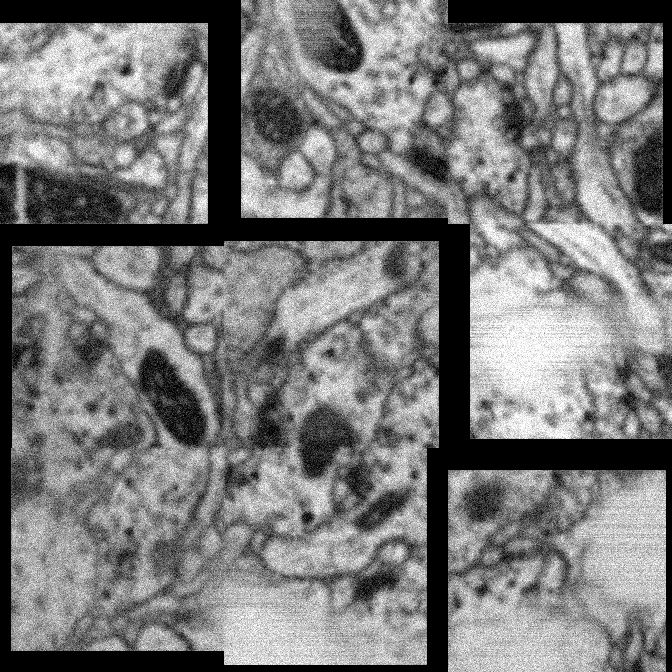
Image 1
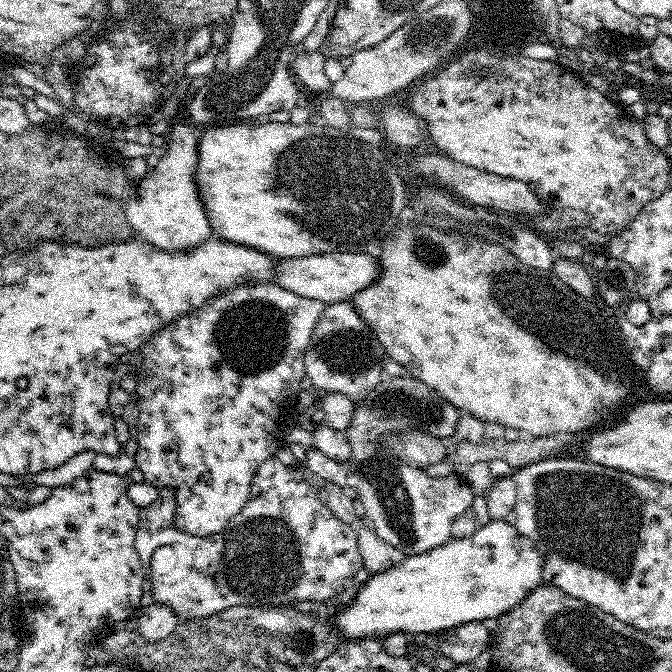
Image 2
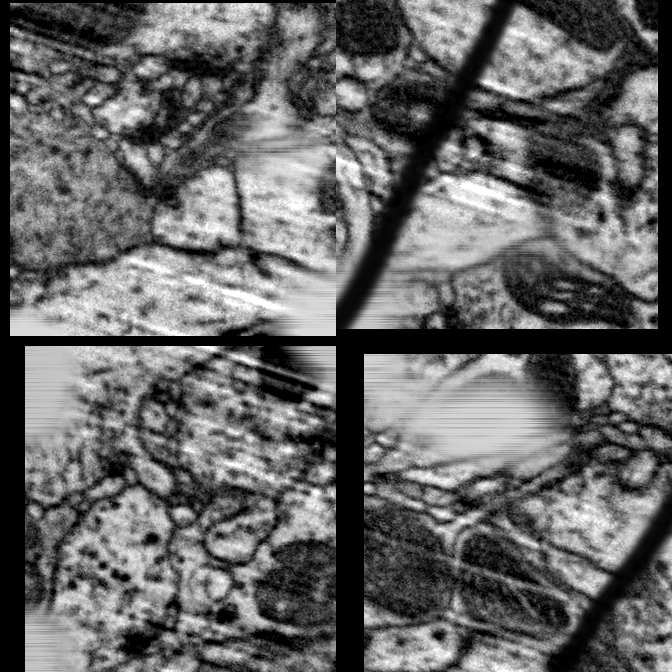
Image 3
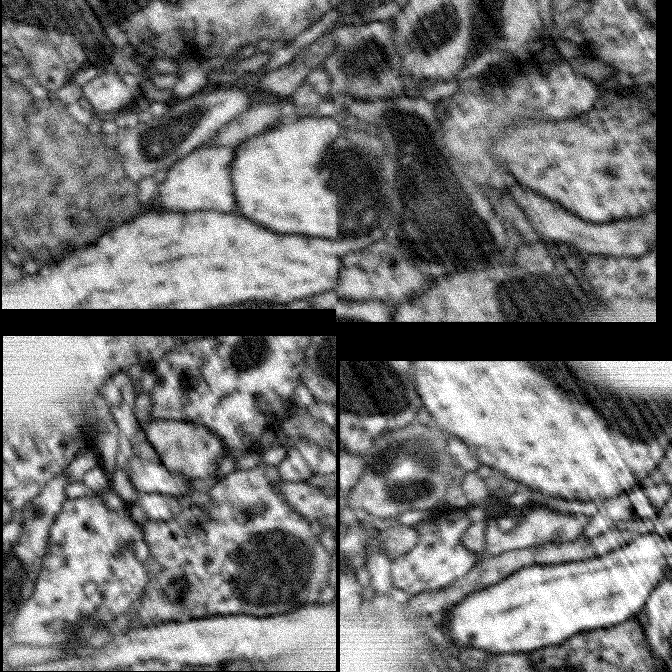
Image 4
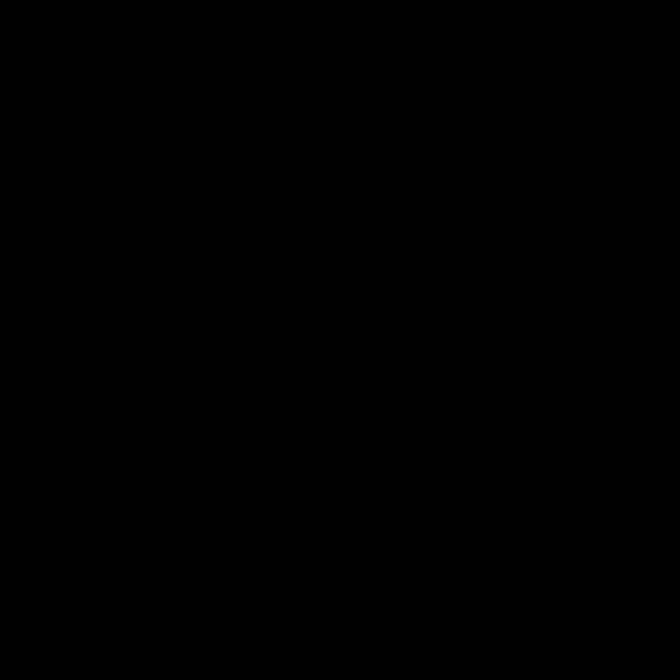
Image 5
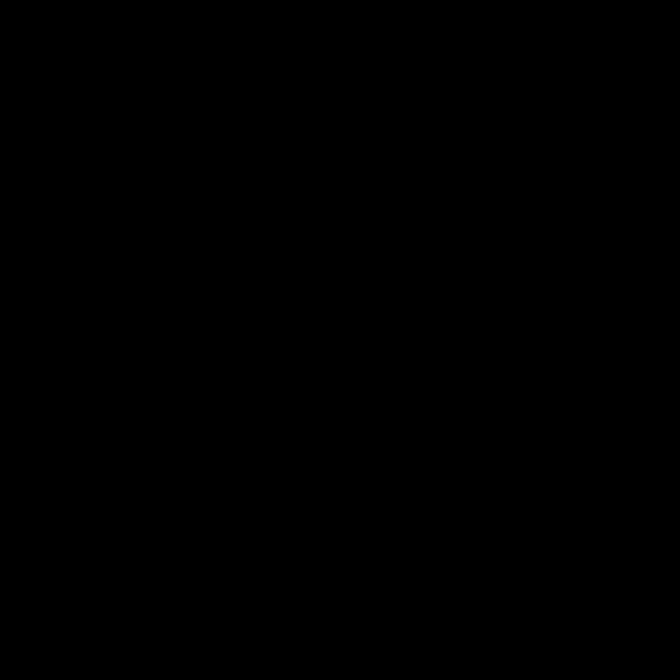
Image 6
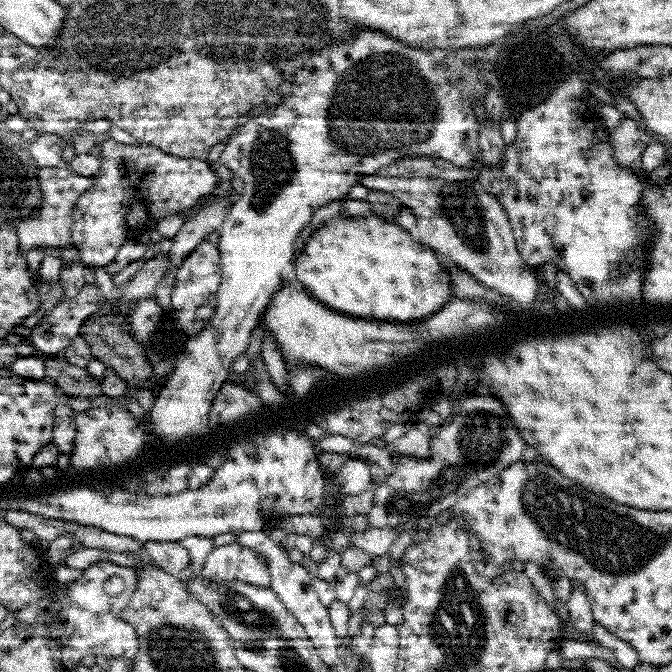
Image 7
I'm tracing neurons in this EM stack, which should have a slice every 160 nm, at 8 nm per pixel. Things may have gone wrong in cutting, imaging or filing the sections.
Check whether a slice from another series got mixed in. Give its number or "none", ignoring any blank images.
1

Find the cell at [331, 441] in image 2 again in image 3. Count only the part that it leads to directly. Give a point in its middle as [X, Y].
[376, 163]

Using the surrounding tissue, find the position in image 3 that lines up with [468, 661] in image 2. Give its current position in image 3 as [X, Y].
[428, 303]

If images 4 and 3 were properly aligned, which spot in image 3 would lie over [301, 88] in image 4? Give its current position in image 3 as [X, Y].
[322, 125]

